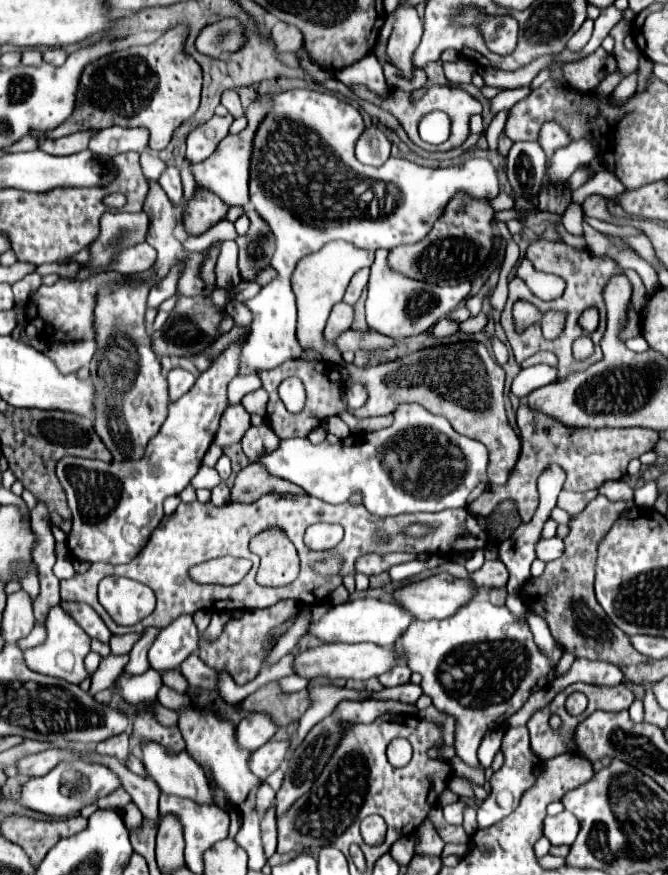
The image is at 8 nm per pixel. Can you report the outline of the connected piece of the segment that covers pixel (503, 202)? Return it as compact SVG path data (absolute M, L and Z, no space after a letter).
M499 194L497 198L491 200L491 204L497 212L499 210L511 210L511 208L515 208L515 198L511 194Z

